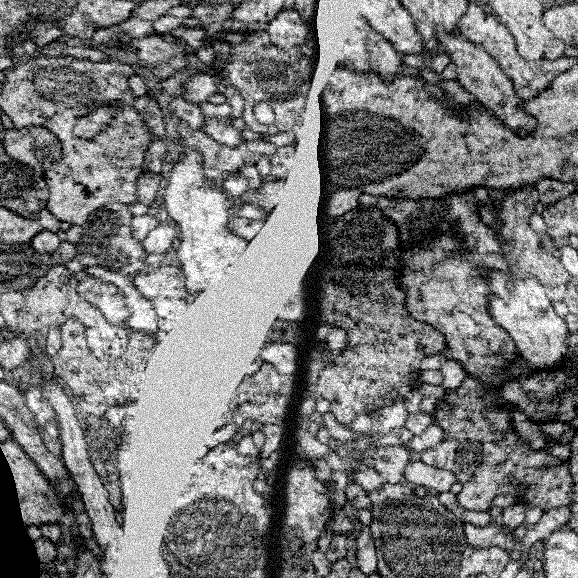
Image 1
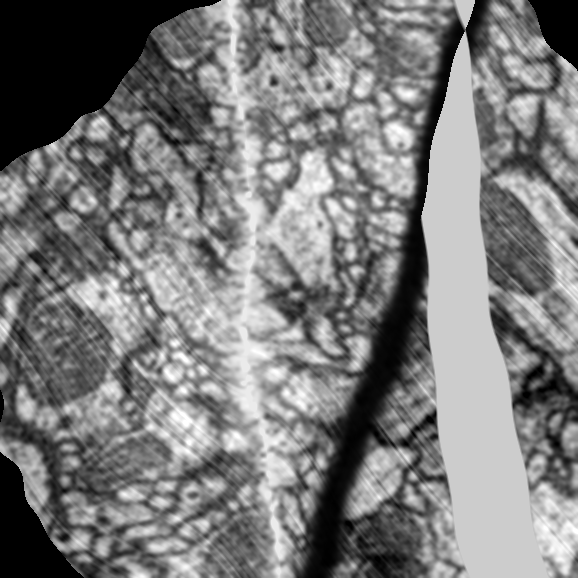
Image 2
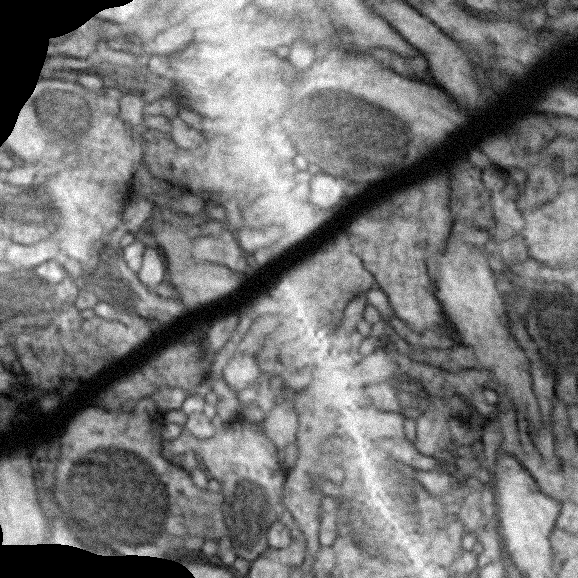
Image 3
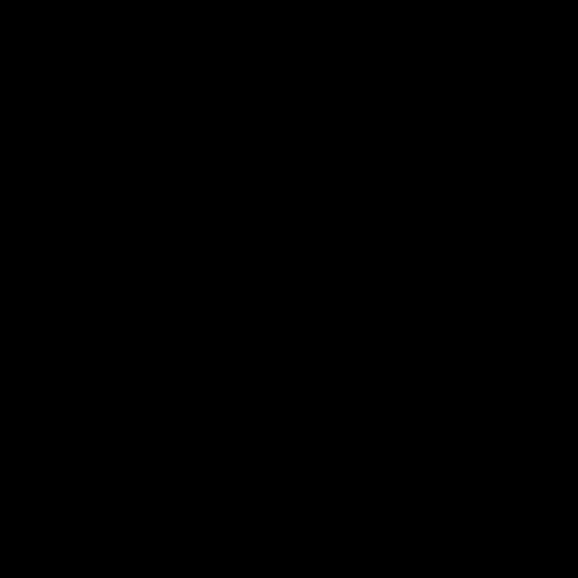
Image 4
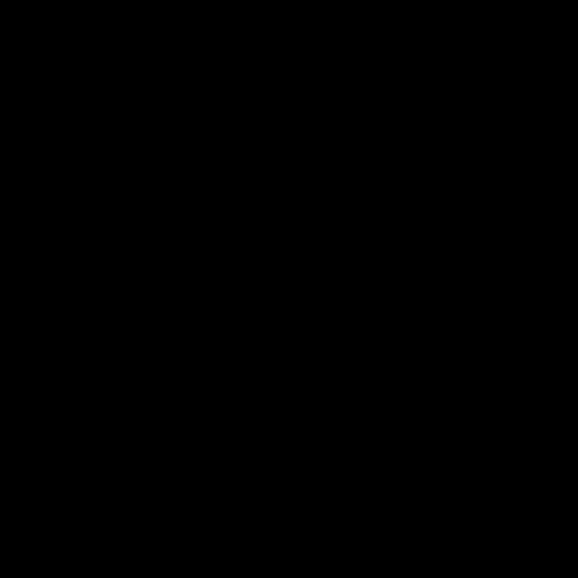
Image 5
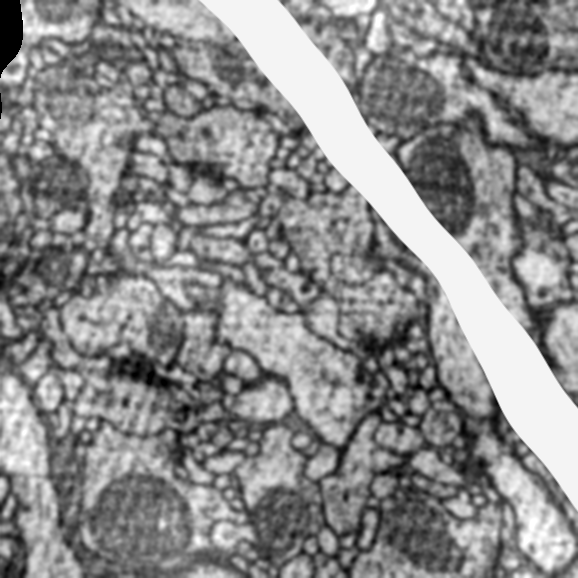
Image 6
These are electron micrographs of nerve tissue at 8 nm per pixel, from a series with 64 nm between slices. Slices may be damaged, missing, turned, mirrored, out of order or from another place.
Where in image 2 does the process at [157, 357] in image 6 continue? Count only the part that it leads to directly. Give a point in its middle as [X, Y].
[217, 213]

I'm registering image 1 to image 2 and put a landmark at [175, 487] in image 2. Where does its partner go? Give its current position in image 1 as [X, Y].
[332, 545]

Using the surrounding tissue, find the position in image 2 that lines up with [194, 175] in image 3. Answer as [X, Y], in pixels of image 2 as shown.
[370, 157]

